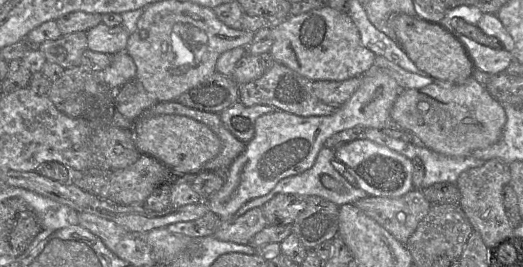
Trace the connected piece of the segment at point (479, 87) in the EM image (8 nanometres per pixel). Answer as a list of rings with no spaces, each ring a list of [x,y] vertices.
[[[470,76],[468,79],[461,83],[452,84],[450,82],[445,81],[439,81],[435,83],[431,83],[430,85],[423,87],[423,88],[417,88],[417,89],[403,89],[402,92],[397,97],[391,111],[391,116],[394,119],[394,121],[403,129],[408,130],[417,135],[417,137],[421,140],[423,145],[427,147],[428,149],[449,156],[449,157],[466,157],[473,153],[473,151],[478,149],[484,149],[487,148],[496,142],[498,142],[503,134],[504,127],[506,125],[507,116],[505,107],[498,102],[486,89],[484,85],[479,83],[475,78]]]

